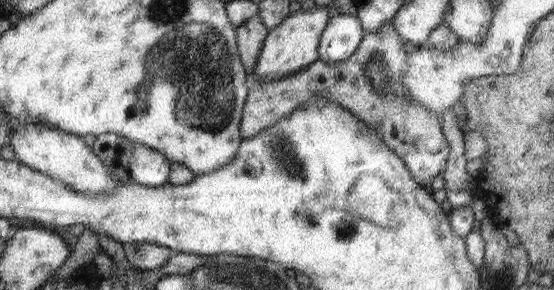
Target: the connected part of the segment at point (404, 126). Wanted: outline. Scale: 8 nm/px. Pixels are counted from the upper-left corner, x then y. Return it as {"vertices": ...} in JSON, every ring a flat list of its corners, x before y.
{"vertices":[[392,21,383,23,379,30,367,31,358,49,347,60,327,62,317,59,293,75,275,80,250,81,249,96,242,110,242,138,254,137,311,99,325,97,372,126,383,142,403,159,412,178,421,186,429,186,431,180,445,171,450,146,437,115,406,99,402,72,407,68,408,55,405,40,395,30]]}

